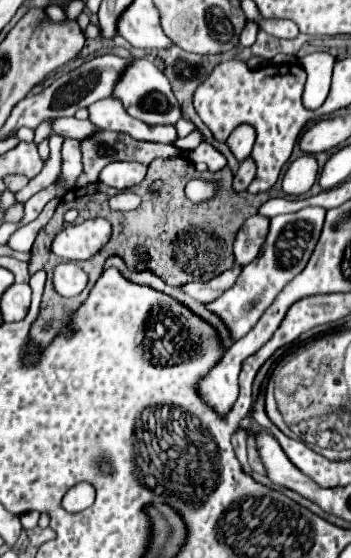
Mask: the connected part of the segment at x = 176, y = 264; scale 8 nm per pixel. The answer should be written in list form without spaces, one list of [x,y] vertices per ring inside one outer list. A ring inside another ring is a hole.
[[[184,156],[168,158],[168,160],[162,160],[162,158],[152,160],[152,164],[148,166],[148,174],[146,174],[144,182],[132,188],[132,192],[142,196],[142,204],[138,210],[134,210],[134,212],[110,210],[108,200],[116,192],[118,190],[102,186],[100,182],[96,184],[94,194],[88,192],[88,188],[68,192],[60,200],[50,222],[36,236],[36,242],[32,246],[32,258],[28,262],[28,270],[30,270],[30,274],[34,274],[38,270],[46,270],[48,280],[46,280],[46,290],[44,290],[44,304],[48,304],[48,306],[42,306],[42,310],[44,312],[58,312],[60,322],[84,302],[84,298],[88,296],[88,292],[92,290],[96,280],[100,278],[106,258],[110,258],[110,256],[120,256],[126,262],[126,266],[134,272],[150,270],[154,274],[158,274],[166,284],[172,284],[172,286],[182,286],[182,284],[188,284],[192,280],[212,280],[214,276],[230,270],[234,266],[234,254],[232,254],[234,236],[236,236],[238,228],[244,224],[244,220],[258,212],[258,204],[260,204],[258,196],[252,196],[248,192],[242,192],[242,194],[232,192],[230,168],[224,168],[216,174],[198,172],[194,168],[194,164]],[[194,178],[202,178],[202,180],[210,178],[210,182],[218,182],[218,194],[206,202],[200,202],[200,204],[190,202],[184,194],[184,186],[186,186],[186,182],[190,182]],[[154,180],[162,180],[162,186],[158,192],[152,194],[150,188],[152,188]],[[70,208],[76,208],[80,212],[78,220],[88,220],[88,218],[96,218],[96,216],[108,218],[114,226],[114,232],[112,232],[110,242],[96,256],[92,256],[86,262],[78,262],[78,266],[88,274],[88,286],[78,298],[66,300],[66,298],[58,296],[52,288],[50,278],[52,278],[52,268],[58,264],[58,256],[50,250],[50,246],[52,246],[54,236],[66,226],[62,214]]]

